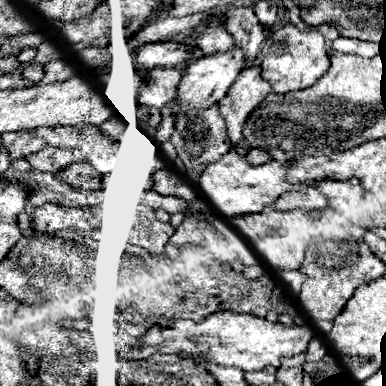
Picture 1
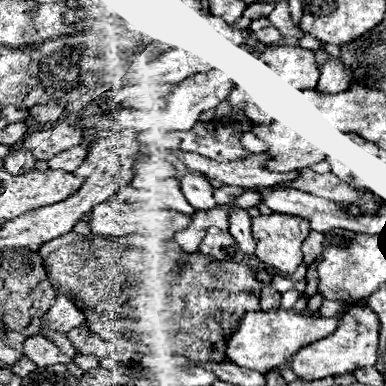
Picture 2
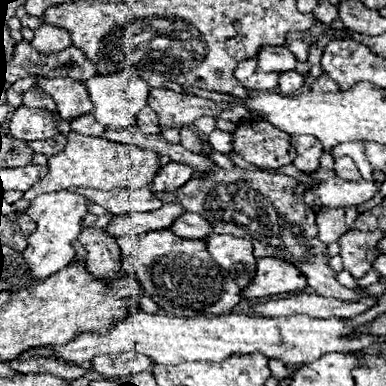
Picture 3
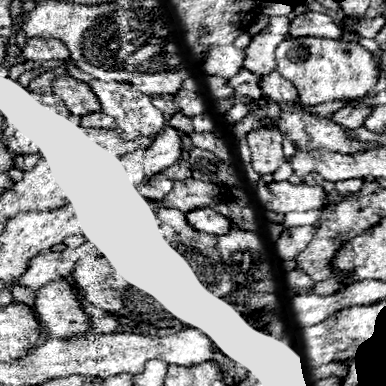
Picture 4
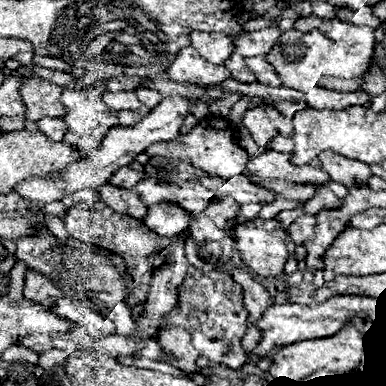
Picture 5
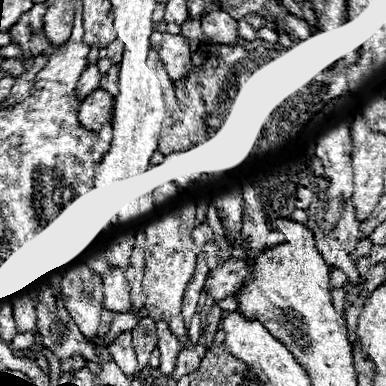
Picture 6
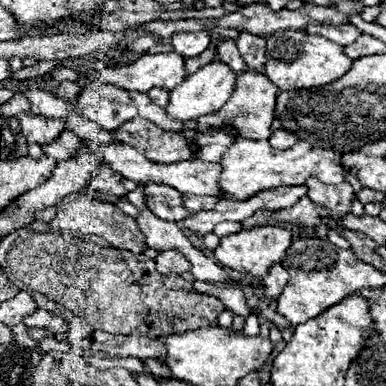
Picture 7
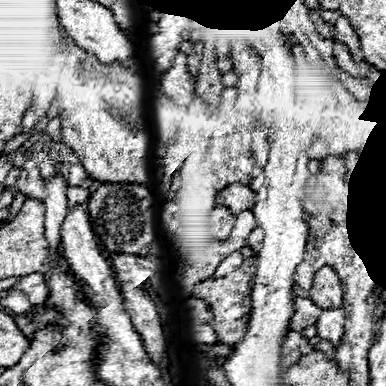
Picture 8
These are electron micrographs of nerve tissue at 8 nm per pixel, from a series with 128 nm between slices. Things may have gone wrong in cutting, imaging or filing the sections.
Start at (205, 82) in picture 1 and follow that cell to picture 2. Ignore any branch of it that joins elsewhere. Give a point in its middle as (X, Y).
(202, 92)

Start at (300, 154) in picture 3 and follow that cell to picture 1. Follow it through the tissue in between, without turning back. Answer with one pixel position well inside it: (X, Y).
(246, 94)

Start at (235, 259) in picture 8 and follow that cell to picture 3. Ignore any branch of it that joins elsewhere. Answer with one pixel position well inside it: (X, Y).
(223, 142)

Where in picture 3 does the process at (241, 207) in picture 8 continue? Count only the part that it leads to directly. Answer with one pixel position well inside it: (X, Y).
(174, 176)

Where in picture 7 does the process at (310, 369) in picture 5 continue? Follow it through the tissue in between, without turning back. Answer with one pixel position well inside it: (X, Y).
(317, 359)

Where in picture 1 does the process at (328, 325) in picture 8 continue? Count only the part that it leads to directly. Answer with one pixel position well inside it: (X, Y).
(154, 56)

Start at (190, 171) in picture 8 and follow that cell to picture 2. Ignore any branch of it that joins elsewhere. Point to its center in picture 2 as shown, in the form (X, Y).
(14, 194)

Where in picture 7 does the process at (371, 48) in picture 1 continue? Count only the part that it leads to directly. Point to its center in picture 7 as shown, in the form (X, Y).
(367, 45)

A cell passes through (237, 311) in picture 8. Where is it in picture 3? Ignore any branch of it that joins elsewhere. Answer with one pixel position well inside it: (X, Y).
(264, 147)

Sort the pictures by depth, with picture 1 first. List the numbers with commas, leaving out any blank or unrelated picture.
1, 7, 2, 5, 4, 3, 6, 8

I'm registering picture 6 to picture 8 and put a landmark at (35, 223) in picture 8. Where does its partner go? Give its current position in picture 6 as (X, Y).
(360, 186)

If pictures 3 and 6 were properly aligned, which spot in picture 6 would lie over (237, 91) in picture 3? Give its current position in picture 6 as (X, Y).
(110, 148)

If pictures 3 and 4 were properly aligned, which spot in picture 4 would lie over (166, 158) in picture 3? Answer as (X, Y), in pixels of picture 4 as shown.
(174, 145)

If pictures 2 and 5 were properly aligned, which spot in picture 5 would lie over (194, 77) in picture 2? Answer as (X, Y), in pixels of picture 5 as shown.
(179, 85)

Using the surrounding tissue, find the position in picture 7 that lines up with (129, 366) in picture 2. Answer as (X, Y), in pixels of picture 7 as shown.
(94, 354)

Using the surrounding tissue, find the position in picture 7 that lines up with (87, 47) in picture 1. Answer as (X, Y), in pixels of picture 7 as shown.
(131, 21)

